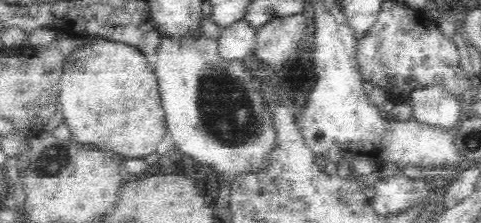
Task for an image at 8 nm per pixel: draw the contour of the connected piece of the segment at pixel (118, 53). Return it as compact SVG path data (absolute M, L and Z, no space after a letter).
M97 39L91 46L77 50L65 64L58 86L58 110L70 132L70 139L108 154L113 160L145 159L155 152L157 143L167 132L166 118L156 74L148 67L146 58L132 46L111 40Z

